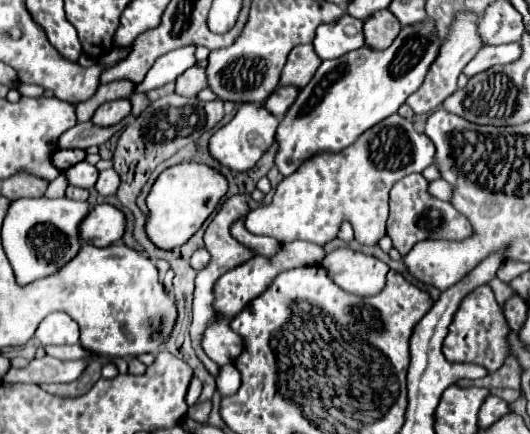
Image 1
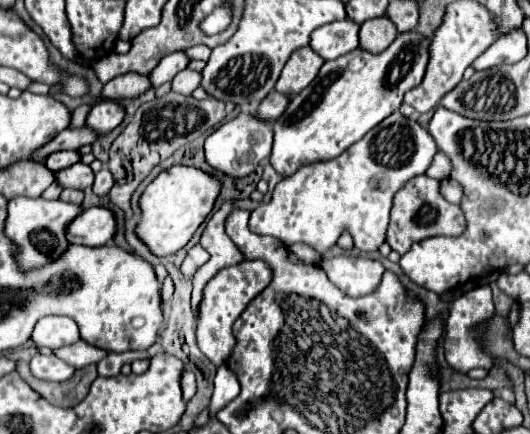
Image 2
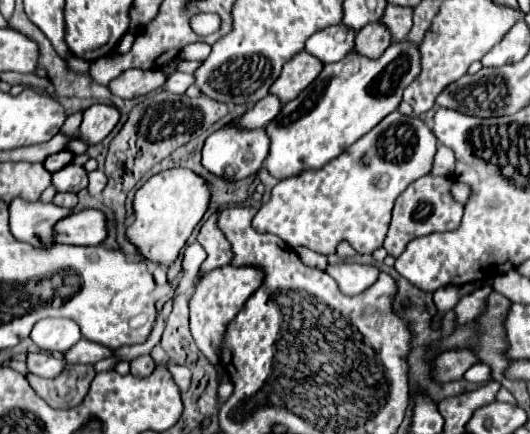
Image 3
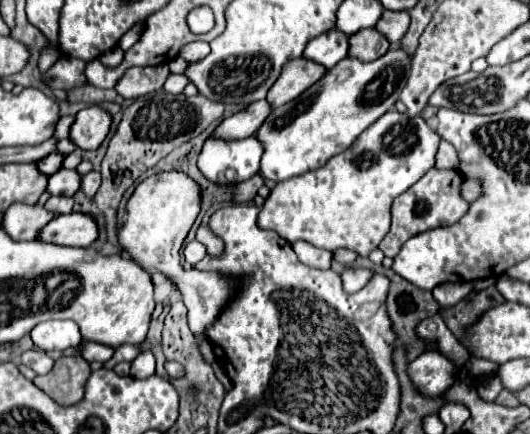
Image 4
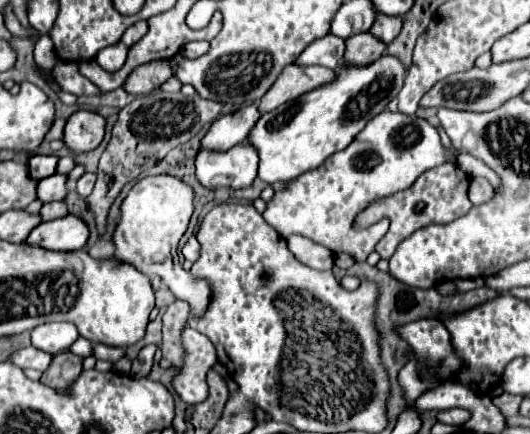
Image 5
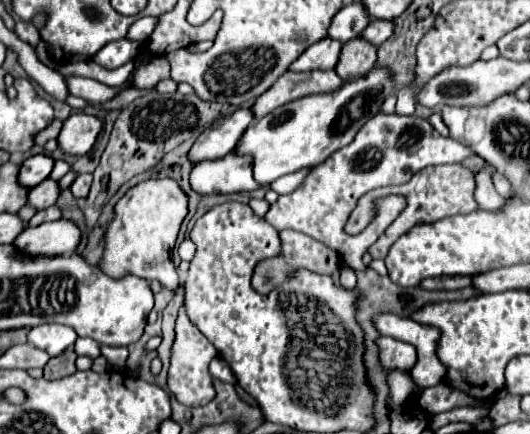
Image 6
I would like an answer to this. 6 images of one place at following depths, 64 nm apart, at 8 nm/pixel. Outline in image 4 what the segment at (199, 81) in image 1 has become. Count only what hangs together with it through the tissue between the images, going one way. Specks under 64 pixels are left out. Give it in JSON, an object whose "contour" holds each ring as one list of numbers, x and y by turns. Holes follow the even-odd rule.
{"contour":[[170,74,168,80,166,80,166,84,164,84,164,90,170,92,170,94,180,94,186,88,188,82,190,80,184,74]]}

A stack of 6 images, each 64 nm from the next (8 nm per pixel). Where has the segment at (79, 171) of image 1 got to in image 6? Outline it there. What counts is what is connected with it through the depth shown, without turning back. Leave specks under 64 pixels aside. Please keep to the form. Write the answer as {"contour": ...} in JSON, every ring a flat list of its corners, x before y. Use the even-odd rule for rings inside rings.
{"contour":[[46,178,44,182,40,182,38,186,30,188,30,206,34,206,36,210,42,210,42,208,48,208,56,202,60,194,60,186,56,180,52,178]]}

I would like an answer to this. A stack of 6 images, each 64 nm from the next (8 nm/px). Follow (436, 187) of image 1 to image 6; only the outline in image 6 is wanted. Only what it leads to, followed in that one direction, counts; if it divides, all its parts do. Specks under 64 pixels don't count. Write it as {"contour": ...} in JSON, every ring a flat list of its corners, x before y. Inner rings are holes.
{"contour":[[486,166,484,172,476,174,474,200,478,202,480,208,486,208,486,210,498,210,498,206,504,202,504,198,494,190,494,184,492,184,492,172,494,172,494,168]]}

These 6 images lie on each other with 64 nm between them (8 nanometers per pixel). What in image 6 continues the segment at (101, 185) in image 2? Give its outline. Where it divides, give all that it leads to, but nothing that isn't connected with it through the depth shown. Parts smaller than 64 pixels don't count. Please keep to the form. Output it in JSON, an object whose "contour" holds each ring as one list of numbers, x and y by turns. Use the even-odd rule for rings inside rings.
{"contour":[[78,174,78,178,76,178,74,184,72,184,72,194,74,194,76,198,88,196,90,184,92,184,92,174]]}

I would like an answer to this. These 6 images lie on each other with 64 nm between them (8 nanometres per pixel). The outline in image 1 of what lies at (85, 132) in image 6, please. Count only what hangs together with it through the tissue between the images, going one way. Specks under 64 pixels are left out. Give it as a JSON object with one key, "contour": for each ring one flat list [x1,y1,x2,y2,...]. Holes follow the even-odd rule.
{"contour":[[128,98,114,100,114,102,106,102,106,104,102,104,102,106,96,110,92,122,98,124,98,126,114,126,114,124,118,124,124,116,128,116,130,110,132,110,132,104,130,104]]}

